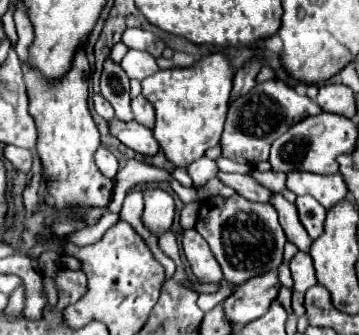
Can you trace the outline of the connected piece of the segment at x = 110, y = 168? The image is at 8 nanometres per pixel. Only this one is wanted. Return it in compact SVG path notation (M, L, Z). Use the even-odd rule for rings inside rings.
M100 147L100 149L96 151L96 165L98 165L100 171L102 171L106 177L110 177L110 179L114 179L114 175L118 173L118 161L116 161L116 157L114 157L106 147Z

